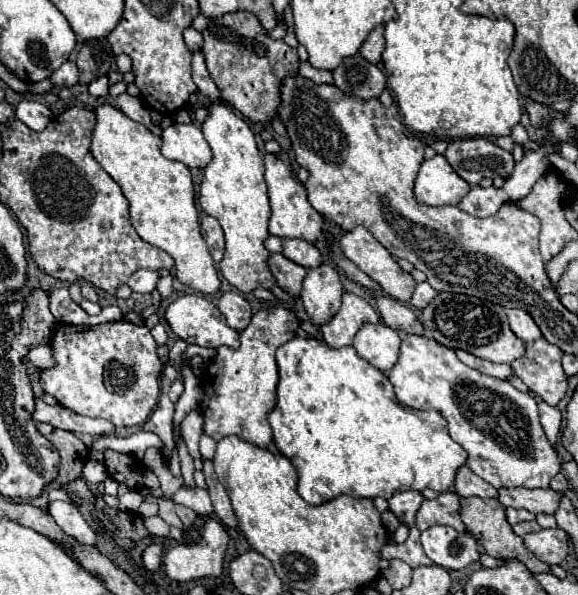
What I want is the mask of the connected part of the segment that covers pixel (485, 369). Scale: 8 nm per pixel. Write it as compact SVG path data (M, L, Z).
M456 351L458 353L458 359L466 365L470 365L472 369L478 369L480 373L486 373L490 377L496 377L496 379L502 379L502 381L508 381L510 377L514 377L514 371L510 365L506 363L492 363L492 361L486 361L486 359L480 359L480 357L474 357L466 351Z

